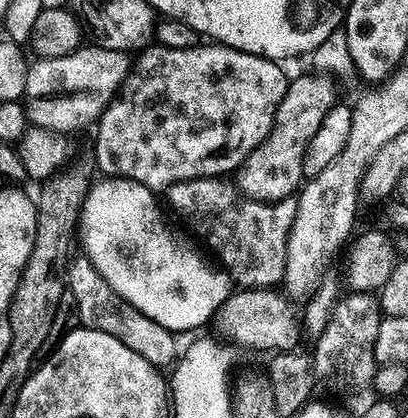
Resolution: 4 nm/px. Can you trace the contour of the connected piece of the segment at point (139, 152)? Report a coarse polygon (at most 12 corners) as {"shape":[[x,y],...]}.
{"shape":[[150,44],[96,123],[103,175],[155,192],[238,167],[288,74]]}

